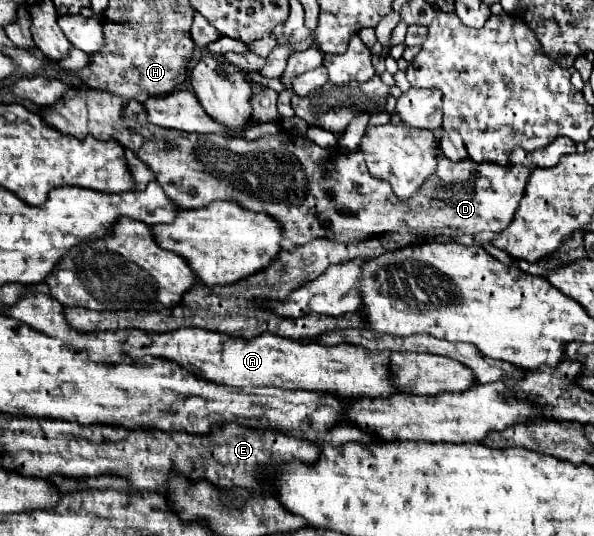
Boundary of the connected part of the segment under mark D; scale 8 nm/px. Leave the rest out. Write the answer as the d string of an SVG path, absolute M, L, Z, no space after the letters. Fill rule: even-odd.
M75 88L73 92L65 92L65 100L59 100L53 108L43 108L39 112L43 120L75 138L85 138L87 134L109 140L115 138L121 146L131 148L157 176L157 182L177 204L177 208L203 208L213 200L233 200L239 206L265 212L275 218L281 228L283 236L287 236L295 246L303 246L305 238L331 238L335 242L359 242L375 238L389 230L407 230L413 238L419 240L441 240L441 238L455 238L463 234L479 234L479 232L501 232L511 220L513 214L523 198L523 190L527 186L527 178L533 168L547 168L559 162L563 154L577 152L575 142L569 138L557 138L549 148L525 152L523 148L515 148L509 154L509 164L501 168L499 164L477 164L471 158L461 162L451 162L443 154L439 154L437 172L433 180L425 182L425 188L411 196L409 200L397 200L391 185L383 180L369 176L363 162L363 152L343 154L337 150L325 150L307 140L305 136L297 136L287 130L279 130L273 136L263 136L257 140L245 140L241 136L219 136L219 134L189 134L177 132L171 128L161 128L149 124L145 116L143 104L137 100L125 100L121 96L113 96L101 90L87 90Z

